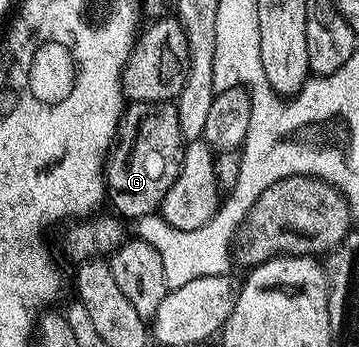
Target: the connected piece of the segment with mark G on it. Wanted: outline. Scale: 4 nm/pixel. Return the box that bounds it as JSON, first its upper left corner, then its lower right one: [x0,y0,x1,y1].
[104,102,183,221]

